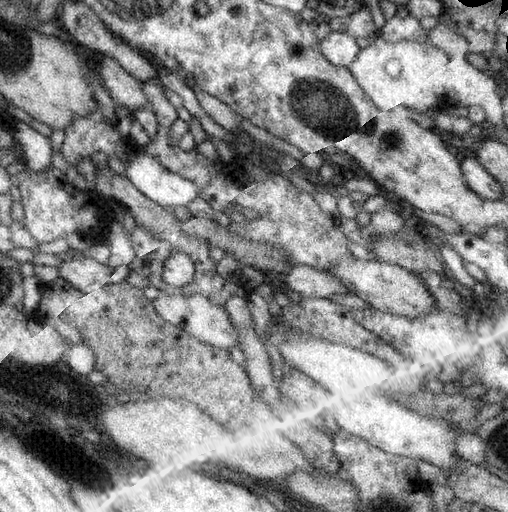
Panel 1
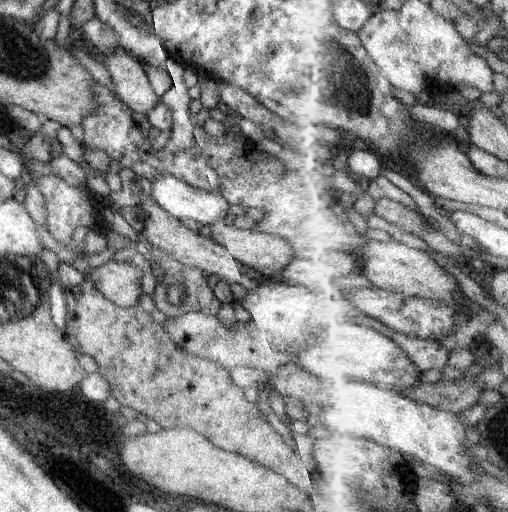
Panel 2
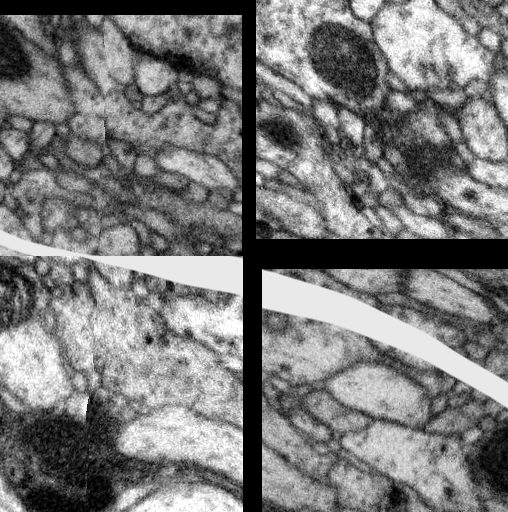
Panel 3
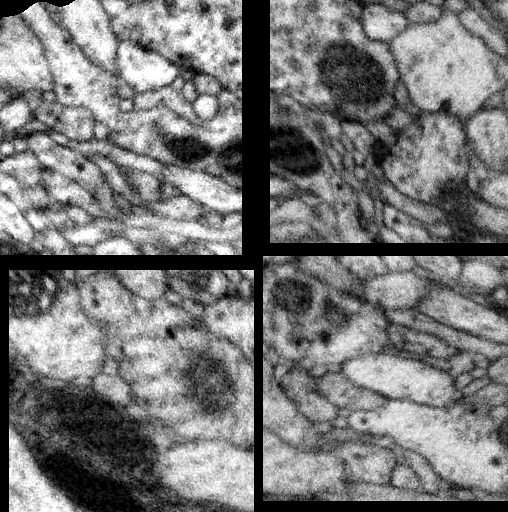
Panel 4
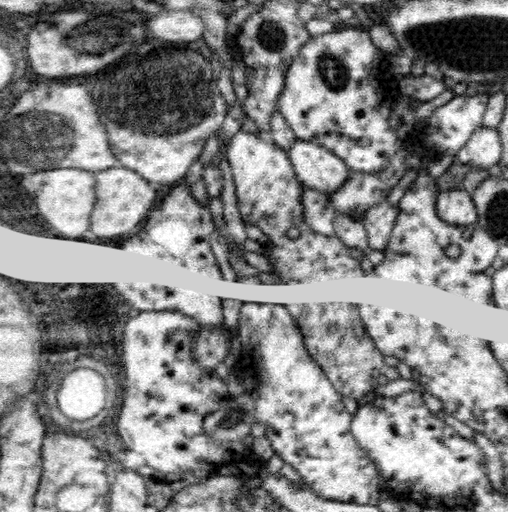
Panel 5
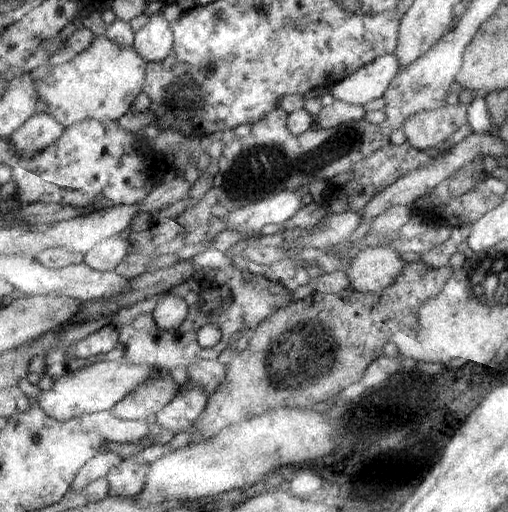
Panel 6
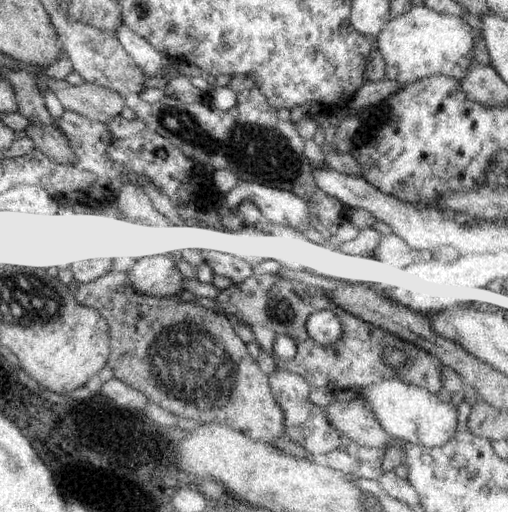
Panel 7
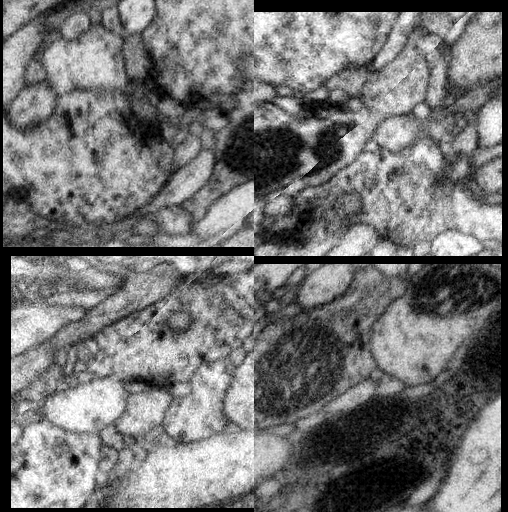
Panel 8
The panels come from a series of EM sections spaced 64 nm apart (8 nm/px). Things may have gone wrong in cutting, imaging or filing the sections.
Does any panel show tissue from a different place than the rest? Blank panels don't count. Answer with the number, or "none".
5

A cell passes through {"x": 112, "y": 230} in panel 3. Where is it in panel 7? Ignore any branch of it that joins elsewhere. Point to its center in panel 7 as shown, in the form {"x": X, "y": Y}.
{"x": 154, "y": 275}

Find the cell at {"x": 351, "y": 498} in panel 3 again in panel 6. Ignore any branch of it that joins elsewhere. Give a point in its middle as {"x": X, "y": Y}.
{"x": 125, "y": 479}

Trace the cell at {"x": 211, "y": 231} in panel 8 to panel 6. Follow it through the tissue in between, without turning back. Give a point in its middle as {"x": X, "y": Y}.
{"x": 277, "y": 209}

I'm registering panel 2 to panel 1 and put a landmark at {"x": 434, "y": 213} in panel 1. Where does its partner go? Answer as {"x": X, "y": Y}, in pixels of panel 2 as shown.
{"x": 435, "y": 192}

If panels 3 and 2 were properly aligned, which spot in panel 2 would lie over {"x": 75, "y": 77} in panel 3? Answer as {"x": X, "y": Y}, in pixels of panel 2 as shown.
{"x": 85, "y": 73}

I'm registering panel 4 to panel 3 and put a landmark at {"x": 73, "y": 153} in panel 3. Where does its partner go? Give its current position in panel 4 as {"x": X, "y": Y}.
{"x": 62, "y": 131}

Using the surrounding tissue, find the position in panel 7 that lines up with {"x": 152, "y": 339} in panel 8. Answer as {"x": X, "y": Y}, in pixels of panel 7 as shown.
{"x": 353, "y": 345}

